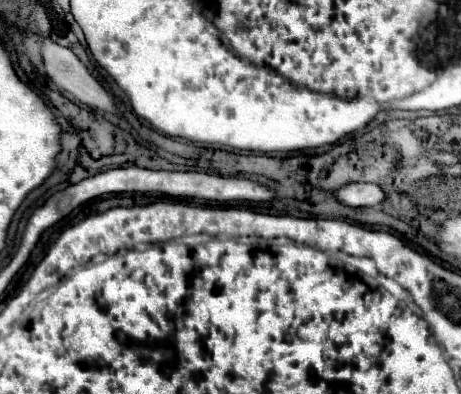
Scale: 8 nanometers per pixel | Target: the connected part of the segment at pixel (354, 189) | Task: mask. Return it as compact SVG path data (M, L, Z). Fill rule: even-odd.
M350 182L342 188L338 188L334 192L336 200L352 206L352 208L360 208L360 206L378 206L382 204L384 192L380 190L380 186L376 184L364 184L364 182Z

